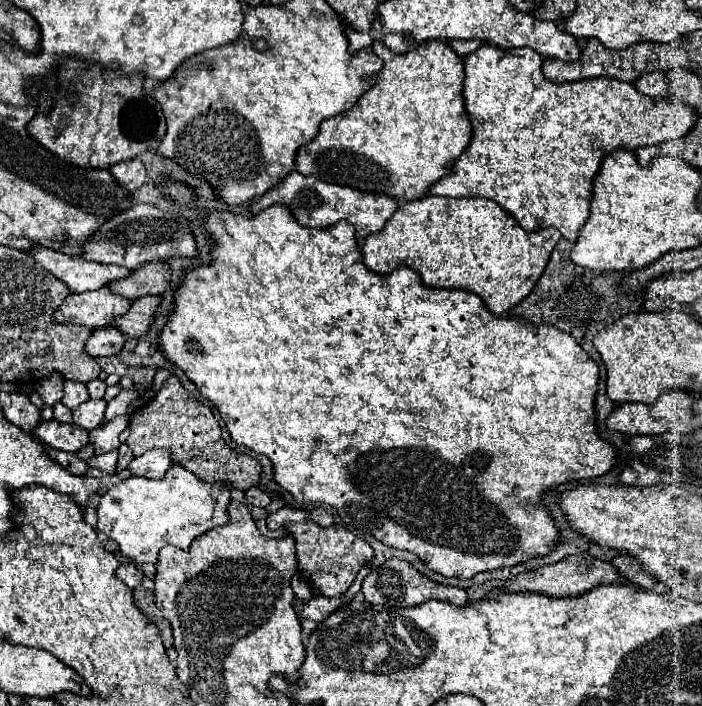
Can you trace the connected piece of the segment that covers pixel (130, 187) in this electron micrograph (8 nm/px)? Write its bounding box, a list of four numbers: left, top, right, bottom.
[109,158,145,194]

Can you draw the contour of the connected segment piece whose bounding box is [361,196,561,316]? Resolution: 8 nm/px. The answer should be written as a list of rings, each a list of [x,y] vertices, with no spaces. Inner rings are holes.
[[[425,196],[419,200],[411,200],[401,204],[395,214],[387,220],[385,228],[367,236],[361,252],[367,268],[379,274],[389,274],[393,268],[407,266],[421,274],[423,282],[433,288],[459,288],[477,294],[485,306],[501,316],[513,306],[517,306],[535,286],[539,276],[543,274],[549,256],[557,242],[561,240],[561,232],[557,228],[541,228],[539,232],[525,232],[517,220],[499,208],[497,202],[487,198],[443,198],[443,196]]]

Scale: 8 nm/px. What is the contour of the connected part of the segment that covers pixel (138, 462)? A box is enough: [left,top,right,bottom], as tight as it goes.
[127,450,173,478]

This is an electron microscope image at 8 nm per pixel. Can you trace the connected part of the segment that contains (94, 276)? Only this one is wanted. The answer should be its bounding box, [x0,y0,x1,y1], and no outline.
[27,246,129,292]

